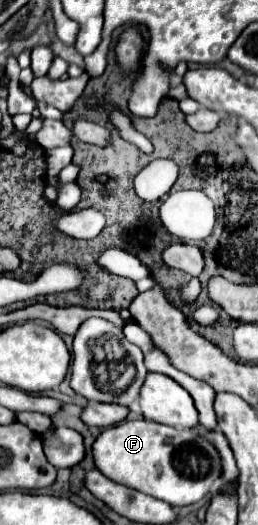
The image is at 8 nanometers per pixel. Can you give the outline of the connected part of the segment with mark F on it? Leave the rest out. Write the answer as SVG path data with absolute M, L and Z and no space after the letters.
M123 421L123 425L107 427L93 443L93 455L95 467L109 479L175 507L201 501L213 485L223 481L221 457L211 441L191 429L175 429L155 421Z

